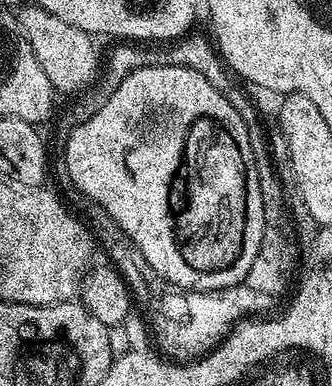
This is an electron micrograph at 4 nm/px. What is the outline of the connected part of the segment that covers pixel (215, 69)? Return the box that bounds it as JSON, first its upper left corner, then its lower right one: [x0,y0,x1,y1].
[67,35,300,294]

